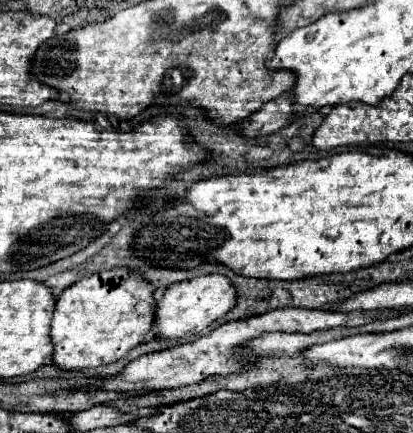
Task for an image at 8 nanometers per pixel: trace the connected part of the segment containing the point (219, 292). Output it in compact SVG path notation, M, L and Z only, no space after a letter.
M201 275L191 281L175 283L165 289L157 301L157 313L153 321L153 333L157 339L169 341L169 339L179 339L189 333L201 333L205 331L213 321L223 317L237 301L235 287L225 279L223 275Z

